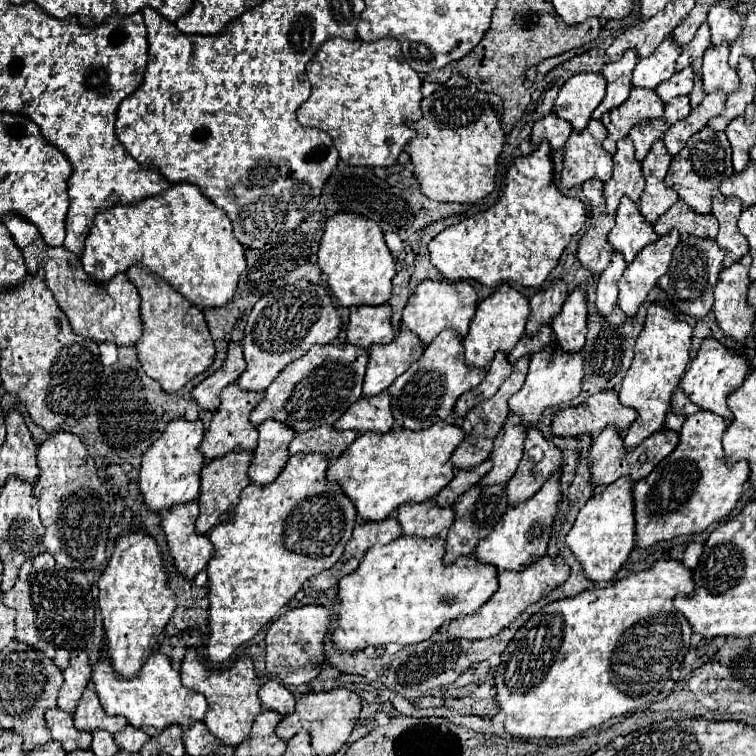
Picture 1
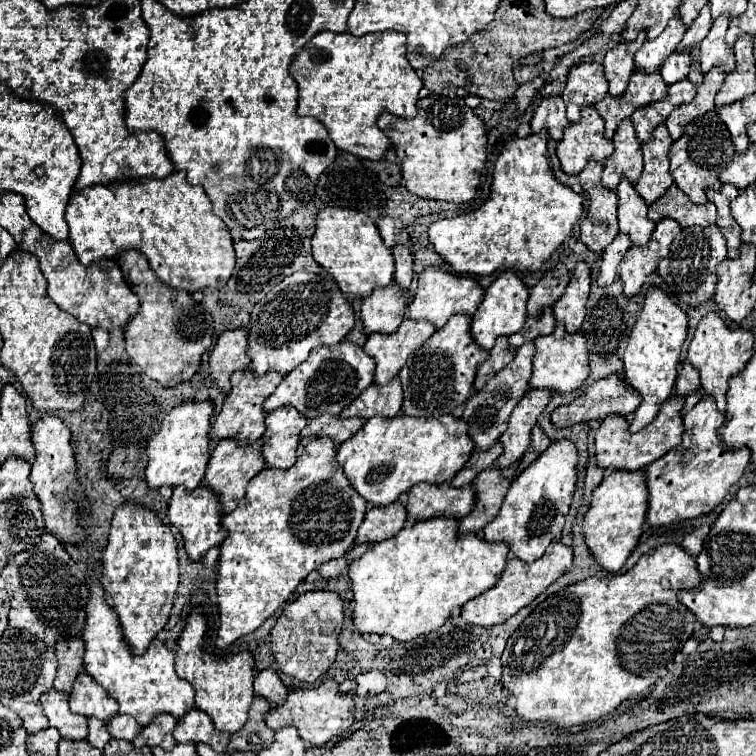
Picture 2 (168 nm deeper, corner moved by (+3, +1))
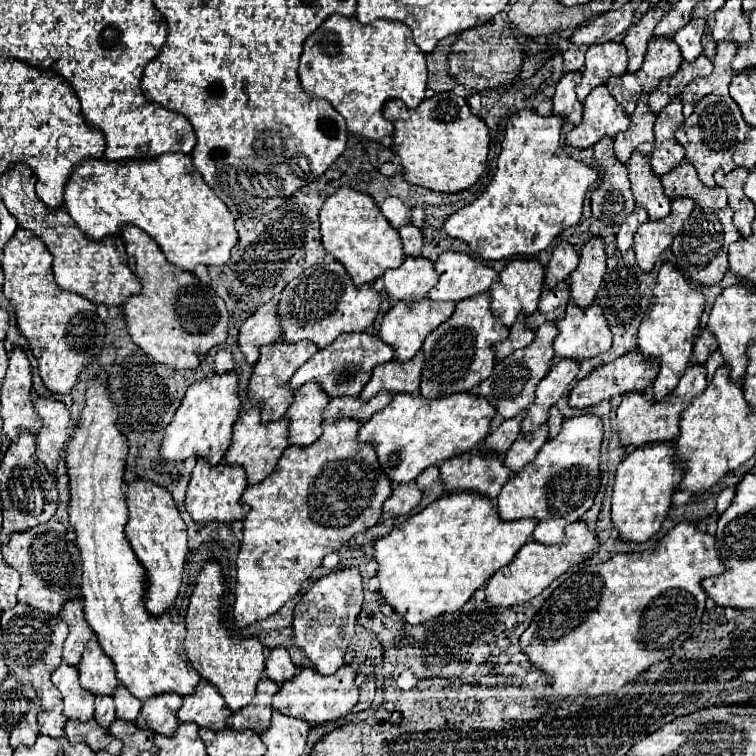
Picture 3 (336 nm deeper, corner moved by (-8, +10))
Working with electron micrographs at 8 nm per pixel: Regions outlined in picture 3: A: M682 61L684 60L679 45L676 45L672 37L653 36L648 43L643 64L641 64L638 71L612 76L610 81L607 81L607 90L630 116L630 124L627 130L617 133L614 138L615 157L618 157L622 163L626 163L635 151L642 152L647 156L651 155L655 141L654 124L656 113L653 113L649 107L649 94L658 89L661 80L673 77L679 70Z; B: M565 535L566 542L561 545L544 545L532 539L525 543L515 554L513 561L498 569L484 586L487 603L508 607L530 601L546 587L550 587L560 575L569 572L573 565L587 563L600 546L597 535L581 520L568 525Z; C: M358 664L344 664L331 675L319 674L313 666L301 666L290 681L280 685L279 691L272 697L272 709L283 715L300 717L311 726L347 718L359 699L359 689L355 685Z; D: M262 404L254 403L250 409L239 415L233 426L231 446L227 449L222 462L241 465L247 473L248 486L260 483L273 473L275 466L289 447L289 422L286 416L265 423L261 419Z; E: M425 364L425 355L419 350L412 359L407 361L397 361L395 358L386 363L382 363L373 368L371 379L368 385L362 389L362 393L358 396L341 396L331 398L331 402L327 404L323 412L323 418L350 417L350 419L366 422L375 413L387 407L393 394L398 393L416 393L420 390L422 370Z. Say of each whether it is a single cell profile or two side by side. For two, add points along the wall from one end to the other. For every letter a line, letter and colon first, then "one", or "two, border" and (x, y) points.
A: two, border (649, 93), (644, 90), (638, 96), (630, 115)
B: one
C: one
D: one
E: two, border (394, 393), (380, 391), (366, 399), (362, 399), (358, 395)

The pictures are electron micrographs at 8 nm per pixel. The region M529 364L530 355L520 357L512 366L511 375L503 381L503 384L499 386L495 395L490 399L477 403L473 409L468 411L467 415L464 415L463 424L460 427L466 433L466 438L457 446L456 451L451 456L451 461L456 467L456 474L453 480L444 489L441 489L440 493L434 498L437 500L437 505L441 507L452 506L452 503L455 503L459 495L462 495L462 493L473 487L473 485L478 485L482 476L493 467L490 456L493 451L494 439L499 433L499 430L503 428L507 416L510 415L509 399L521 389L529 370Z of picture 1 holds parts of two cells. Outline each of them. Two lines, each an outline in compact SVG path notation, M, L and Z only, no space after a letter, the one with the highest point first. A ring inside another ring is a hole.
M530 355L520 357L512 366L511 375L503 381L503 384L499 386L495 395L490 399L477 403L473 409L468 411L467 415L464 415L463 424L460 427L463 429L463 432L466 433L466 438L457 446L456 451L451 456L451 461L456 467L456 470L471 469L471 467L475 467L475 465L479 465L479 463L490 459L494 439L499 433L499 430L503 428L507 416L510 415L509 399L521 389L529 370L529 364Z
M487 459L471 467L471 469L456 470L455 477L449 482L444 489L441 489L440 493L434 498L437 500L437 505L441 507L452 506L455 500L458 499L459 495L462 495L467 489L478 485L482 476L486 474L493 467L491 459Z

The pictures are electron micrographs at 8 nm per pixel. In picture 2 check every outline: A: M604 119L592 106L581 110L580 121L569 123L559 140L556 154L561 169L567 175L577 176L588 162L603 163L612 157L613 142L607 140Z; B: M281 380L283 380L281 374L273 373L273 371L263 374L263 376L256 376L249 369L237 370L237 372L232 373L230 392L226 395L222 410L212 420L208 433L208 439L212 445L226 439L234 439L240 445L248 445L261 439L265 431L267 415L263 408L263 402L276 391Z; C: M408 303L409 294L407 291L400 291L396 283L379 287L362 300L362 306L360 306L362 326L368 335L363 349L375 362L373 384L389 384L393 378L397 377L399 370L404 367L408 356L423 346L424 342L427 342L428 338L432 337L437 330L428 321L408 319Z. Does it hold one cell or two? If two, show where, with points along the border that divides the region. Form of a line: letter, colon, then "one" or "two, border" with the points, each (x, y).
A: one
B: one
C: two, border (406, 316), (391, 333), (375, 332), (368, 335)

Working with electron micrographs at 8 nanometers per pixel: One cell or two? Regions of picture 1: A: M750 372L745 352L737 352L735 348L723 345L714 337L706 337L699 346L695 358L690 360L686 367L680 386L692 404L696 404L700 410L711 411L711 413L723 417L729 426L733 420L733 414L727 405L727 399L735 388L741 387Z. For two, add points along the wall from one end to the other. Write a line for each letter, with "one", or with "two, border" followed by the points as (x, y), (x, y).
A: one

